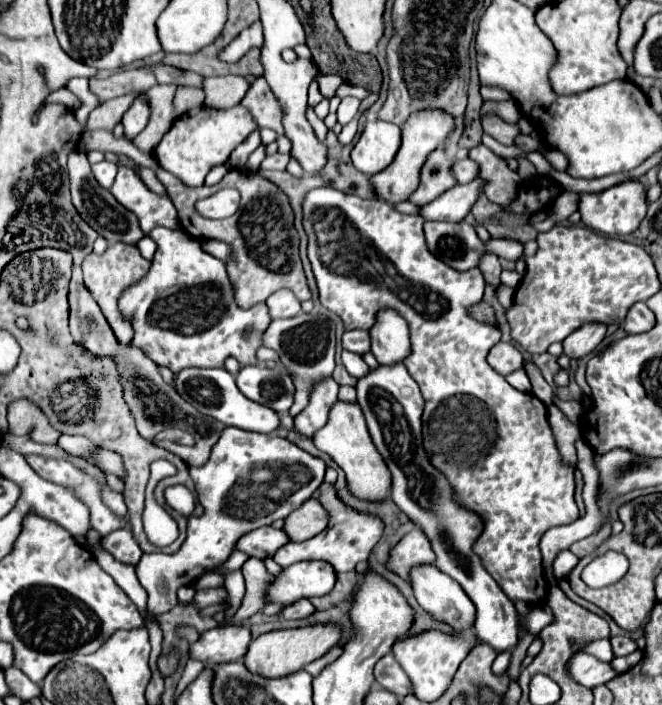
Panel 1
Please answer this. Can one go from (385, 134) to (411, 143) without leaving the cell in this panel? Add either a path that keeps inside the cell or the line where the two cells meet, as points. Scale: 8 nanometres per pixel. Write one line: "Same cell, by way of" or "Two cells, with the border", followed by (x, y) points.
Two cells, with the border (369, 176), (381, 173), (393, 164), (394, 157), (397, 156), (397, 152), (401, 147), (401, 128)

